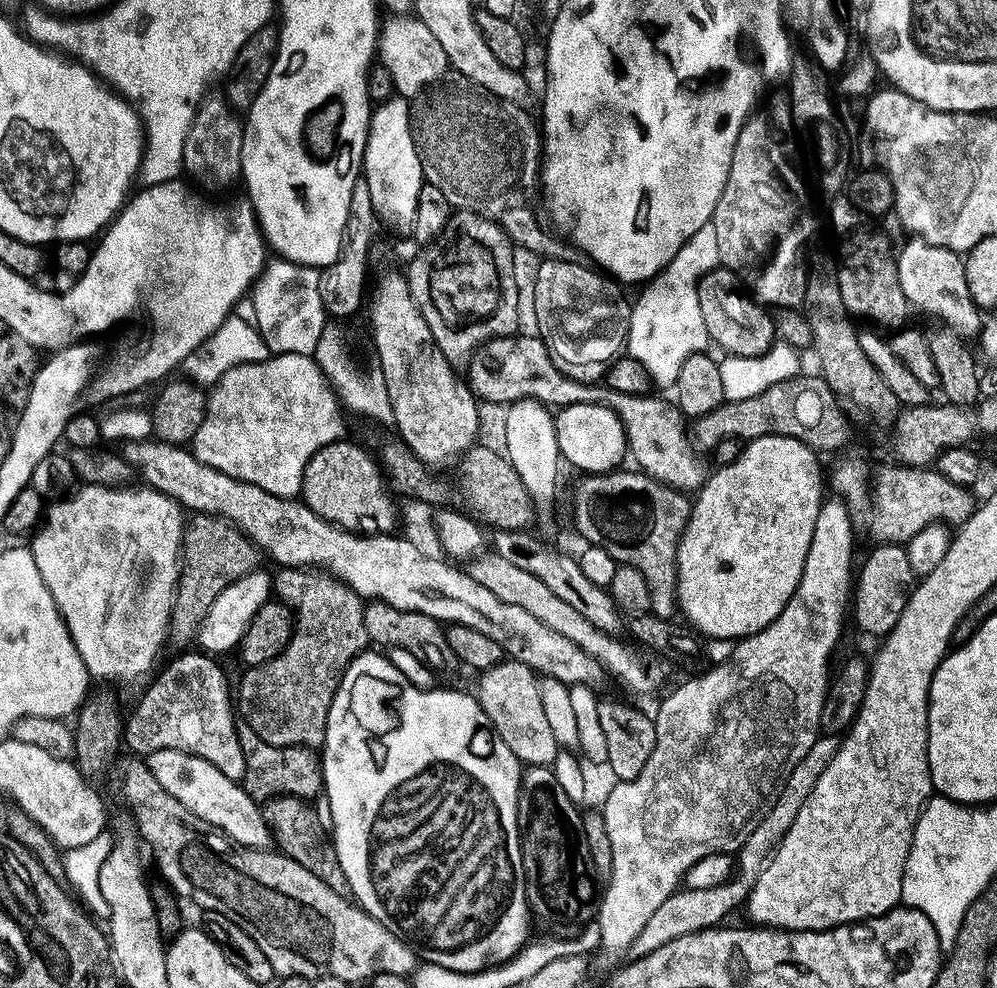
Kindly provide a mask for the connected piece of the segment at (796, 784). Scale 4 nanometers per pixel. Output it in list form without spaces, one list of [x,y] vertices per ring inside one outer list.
[[[824,734],[816,739],[814,746],[810,746],[810,750],[806,753],[806,758],[802,758],[802,762],[798,762],[798,766],[794,766],[790,778],[786,778],[786,786],[782,790],[782,794],[778,794],[778,802],[774,802],[770,814],[766,814],[766,818],[762,818],[762,822],[758,822],[754,834],[750,834],[750,838],[746,838],[746,842],[740,848],[738,871],[729,876],[727,880],[721,881],[718,886],[706,887],[703,890],[684,888],[674,892],[670,898],[666,898],[665,902],[662,902],[659,908],[654,910],[653,917],[643,926],[642,934],[634,940],[629,948],[628,952],[631,957],[652,953],[658,947],[664,946],[667,942],[672,942],[674,938],[680,938],[684,934],[717,927],[723,921],[721,919],[724,916],[747,901],[762,870],[782,842],[786,830],[790,830],[794,818],[798,818],[798,810],[802,810],[802,802],[806,802],[806,798],[810,798],[810,790],[814,790],[814,782],[818,782],[818,778],[822,778],[822,770],[826,770],[826,766],[830,766],[830,760],[834,758],[837,747],[838,740],[835,735]]]

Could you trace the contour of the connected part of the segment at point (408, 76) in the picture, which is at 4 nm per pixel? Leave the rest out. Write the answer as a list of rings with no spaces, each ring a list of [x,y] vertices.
[[[392,14],[381,23],[378,37],[378,60],[388,67],[388,76],[392,79],[395,90],[401,97],[419,97],[425,90],[444,76],[444,71],[449,71],[450,65],[446,58],[446,50],[442,50],[438,38],[430,34],[430,29],[421,20],[412,14]]]

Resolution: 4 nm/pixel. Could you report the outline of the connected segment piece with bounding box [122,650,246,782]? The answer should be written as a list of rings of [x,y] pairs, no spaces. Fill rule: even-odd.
[[[192,651],[177,655],[180,656],[177,660],[159,669],[160,677],[149,686],[136,713],[129,720],[127,717],[122,728],[123,739],[141,757],[147,758],[158,750],[178,750],[210,762],[226,778],[243,781],[246,758],[236,733],[238,720],[234,715],[233,697],[232,700],[228,697],[228,682],[211,655]]]

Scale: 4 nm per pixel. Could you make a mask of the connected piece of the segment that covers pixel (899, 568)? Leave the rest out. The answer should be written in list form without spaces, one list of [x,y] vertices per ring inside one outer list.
[[[877,544],[871,549],[873,552],[864,560],[864,565],[859,565],[858,573],[854,578],[854,593],[850,598],[850,616],[856,619],[856,624],[868,636],[883,638],[902,618],[902,610],[906,610],[906,602],[912,595],[914,577],[910,570],[910,558],[908,549],[903,544]]]

